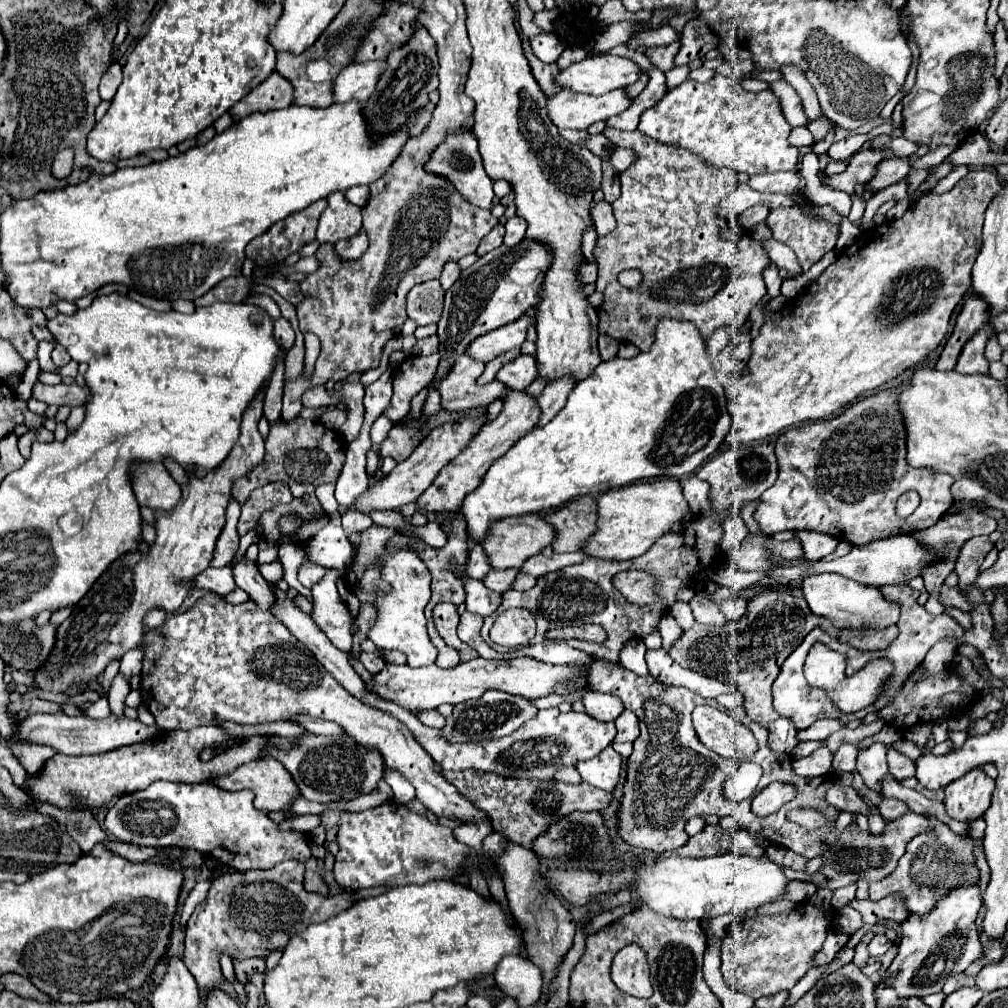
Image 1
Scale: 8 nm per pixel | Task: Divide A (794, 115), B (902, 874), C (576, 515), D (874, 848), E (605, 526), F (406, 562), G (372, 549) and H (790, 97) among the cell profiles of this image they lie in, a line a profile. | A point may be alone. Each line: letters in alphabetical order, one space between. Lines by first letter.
A H
B
C
D
E
F G

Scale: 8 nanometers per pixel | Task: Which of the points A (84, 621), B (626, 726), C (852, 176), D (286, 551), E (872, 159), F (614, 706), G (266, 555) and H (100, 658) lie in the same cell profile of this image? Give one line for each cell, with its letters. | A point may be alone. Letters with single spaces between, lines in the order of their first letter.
A H
B
C E
D
F
G

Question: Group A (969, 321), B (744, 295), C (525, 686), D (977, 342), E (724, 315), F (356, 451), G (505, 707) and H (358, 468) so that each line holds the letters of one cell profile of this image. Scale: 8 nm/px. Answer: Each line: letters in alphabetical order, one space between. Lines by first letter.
A
B E
C
D
F H
G

